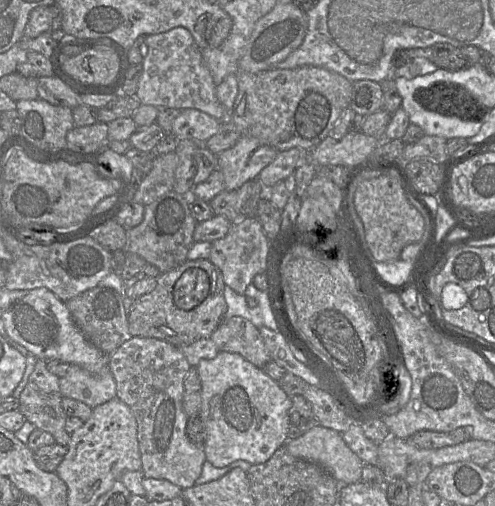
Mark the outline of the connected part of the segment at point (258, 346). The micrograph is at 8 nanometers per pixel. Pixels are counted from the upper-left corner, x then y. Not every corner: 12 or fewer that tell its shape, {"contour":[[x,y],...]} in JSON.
{"contour":[[224,319],[210,338],[219,352],[257,367],[272,360],[259,328]]}

